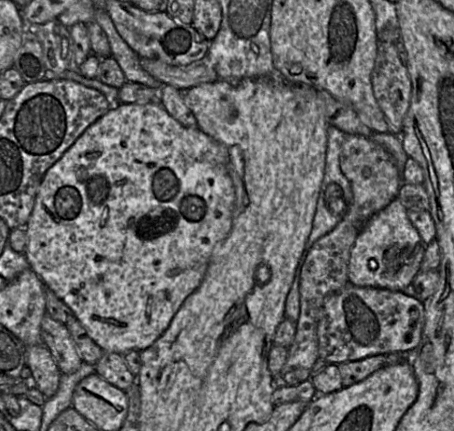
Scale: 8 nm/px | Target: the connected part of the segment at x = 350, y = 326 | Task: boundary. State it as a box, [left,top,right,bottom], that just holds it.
[317,282,424,364]

